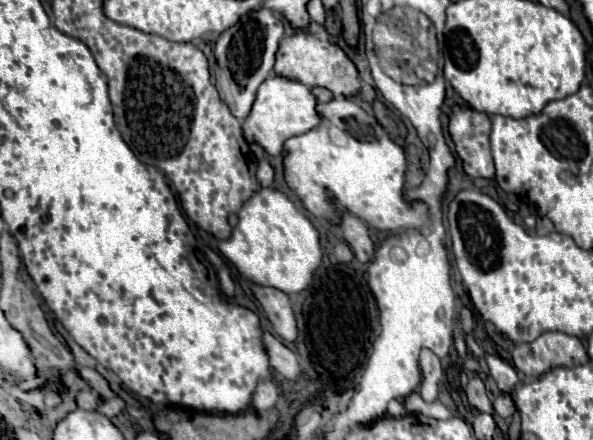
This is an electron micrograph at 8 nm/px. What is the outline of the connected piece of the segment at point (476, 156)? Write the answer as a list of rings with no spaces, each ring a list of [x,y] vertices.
[[[453,108],[449,132],[455,142],[457,154],[463,160],[463,168],[469,176],[493,178],[493,158],[489,150],[489,116],[471,108]]]

